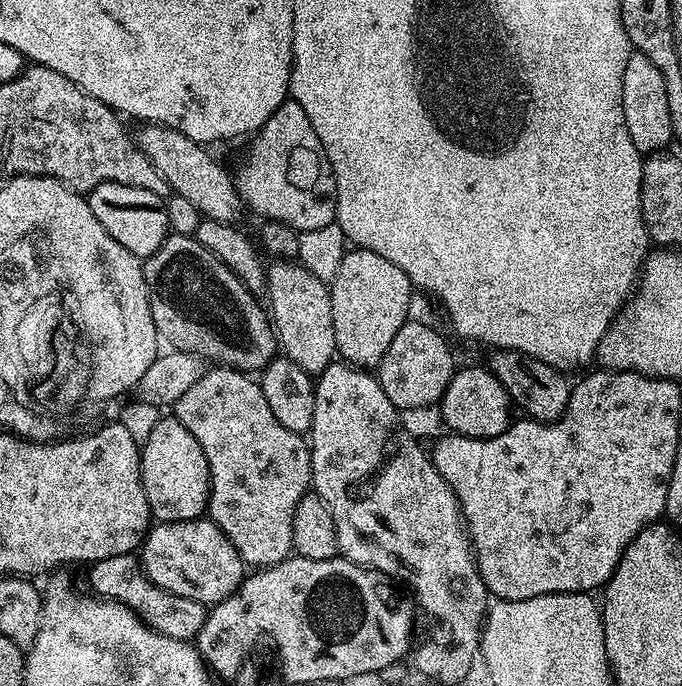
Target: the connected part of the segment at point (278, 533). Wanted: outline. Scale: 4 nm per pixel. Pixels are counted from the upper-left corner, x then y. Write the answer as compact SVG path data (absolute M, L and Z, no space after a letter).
M209 367L202 378L178 398L174 415L186 430L190 430L190 434L194 434L194 438L198 438L198 446L202 446L202 454L208 459L212 485L208 491L207 519L213 520L222 534L230 538L245 565L262 569L288 559L292 552L294 510L312 486L309 441L301 433L286 430L286 426L274 418L259 383L249 373L239 372L237 368Z

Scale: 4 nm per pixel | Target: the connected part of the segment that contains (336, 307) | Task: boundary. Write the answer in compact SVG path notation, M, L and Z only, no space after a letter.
M353 247L345 251L338 274L330 281L332 313L334 314L334 342L341 361L356 368L375 369L382 362L394 334L408 323L414 286L394 262L386 262L382 254Z

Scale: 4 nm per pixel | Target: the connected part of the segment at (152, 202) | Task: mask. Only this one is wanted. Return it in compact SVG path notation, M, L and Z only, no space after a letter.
M102 182L94 191L87 193L86 199L90 210L94 210L94 218L102 222L106 234L122 242L130 254L146 258L158 251L170 234L168 215L164 209L165 197L150 190L142 190L138 186L122 186L118 182Z

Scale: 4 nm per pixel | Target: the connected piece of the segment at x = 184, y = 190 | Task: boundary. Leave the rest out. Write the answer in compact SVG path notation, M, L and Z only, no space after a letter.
M144 124L140 133L135 133L136 145L150 158L152 165L166 178L166 182L172 187L173 193L188 199L201 217L223 224L236 224L239 221L240 211L245 211L246 205L240 199L240 192L236 189L233 173L227 172L205 145L186 138L173 128L167 128L161 124Z

